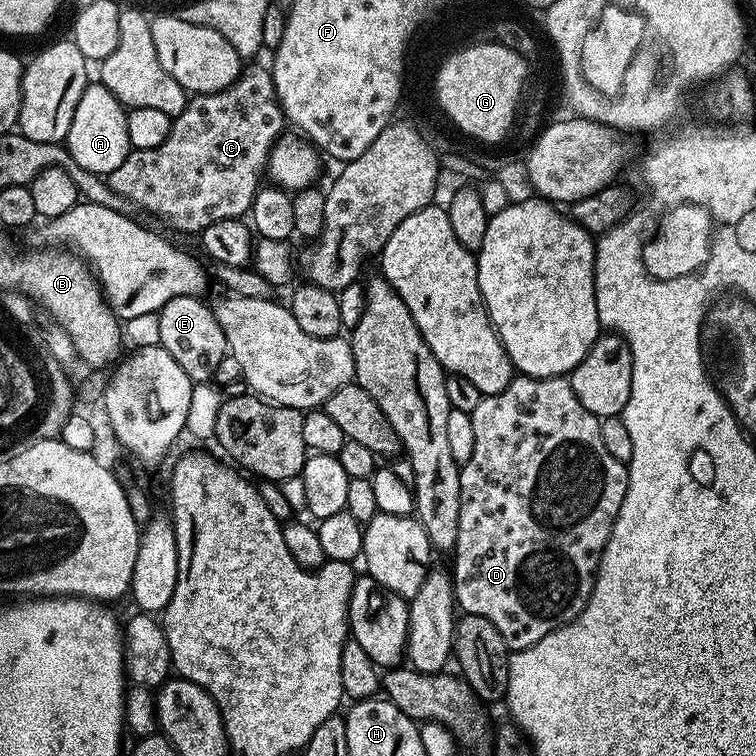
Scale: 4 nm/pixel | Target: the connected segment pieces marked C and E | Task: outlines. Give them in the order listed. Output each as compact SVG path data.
M252 62L252 64L243 69L239 77L228 88L221 89L220 92L202 92L193 95L188 101L188 105L183 108L172 121L172 132L166 138L166 142L162 142L153 148L137 148L129 151L128 157L122 162L122 166L118 166L118 170L107 173L106 182L110 186L110 190L114 190L116 194L126 198L135 204L137 209L150 212L157 216L160 220L165 220L168 224L173 224L180 232L196 232L203 233L214 222L222 222L223 220L234 220L243 217L245 213L251 209L252 199L256 197L258 189L261 187L260 172L265 171L268 163L268 154L272 150L274 141L285 131L286 117L282 109L280 109L280 99L276 97L276 87L272 81L272 73L267 67L264 68L260 62Z
M179 296L166 306L162 306L158 313L160 319L159 347L164 348L186 370L186 374L193 382L208 382L213 379L212 375L220 368L224 356L229 355L228 343L224 337L224 331L211 307L204 300L195 296Z

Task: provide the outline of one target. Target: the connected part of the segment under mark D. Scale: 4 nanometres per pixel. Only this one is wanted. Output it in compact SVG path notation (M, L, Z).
M523 374L517 375L508 383L506 390L502 390L493 396L484 396L481 398L478 402L478 406L470 413L470 415L472 417L472 425L474 426L474 454L470 454L470 462L460 465L458 538L456 539L456 547L454 549L456 561L453 562L452 568L450 567L454 600L461 613L469 616L481 616L482 618L486 618L486 622L494 622L498 634L502 634L502 638L508 643L509 649L519 650L521 648L531 648L534 642L546 638L546 634L550 634L555 628L561 628L562 625L569 624L572 620L576 620L578 614L582 614L582 610L588 605L588 599L590 598L592 587L596 581L596 571L600 565L600 555L604 553L604 547L610 538L610 530L618 518L618 510L622 510L622 498L626 498L626 490L628 489L628 469L625 464L618 462L618 458L612 457L610 453L606 451L606 446L602 446L602 438L600 437L601 417L590 414L590 410L586 410L586 406L582 406L582 402L578 402L578 394L574 394L571 383L563 376L542 376L537 378L535 376L525 376Z

